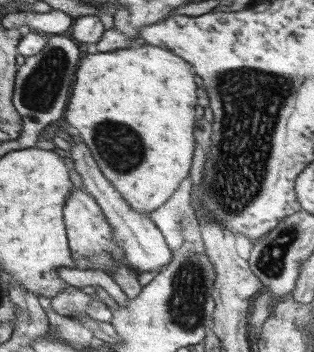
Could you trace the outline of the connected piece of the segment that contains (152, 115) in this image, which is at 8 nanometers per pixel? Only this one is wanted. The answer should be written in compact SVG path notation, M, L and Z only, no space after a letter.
M152 44L92 53L96 55L90 55L82 61L78 85L74 97L71 96L66 121L76 128L79 136L84 135L105 177L116 185L116 189L129 199L138 211L150 214L151 211L166 205L176 195L182 181L190 177L193 170L198 145L196 107L200 105L197 71L181 55L168 55L173 52Z

